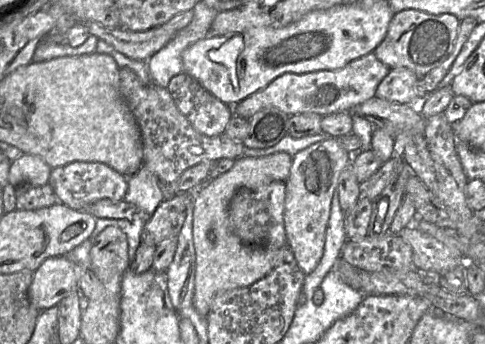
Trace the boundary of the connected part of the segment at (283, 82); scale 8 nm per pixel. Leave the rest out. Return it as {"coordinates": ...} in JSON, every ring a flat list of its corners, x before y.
{"coordinates":[[371,52,351,61,338,70,321,70,304,74,286,73,269,83,265,88,233,106,233,114,250,119,265,108,277,108,289,116,316,113,323,116,348,112,355,105,375,97,375,92,389,73,390,68]]}

